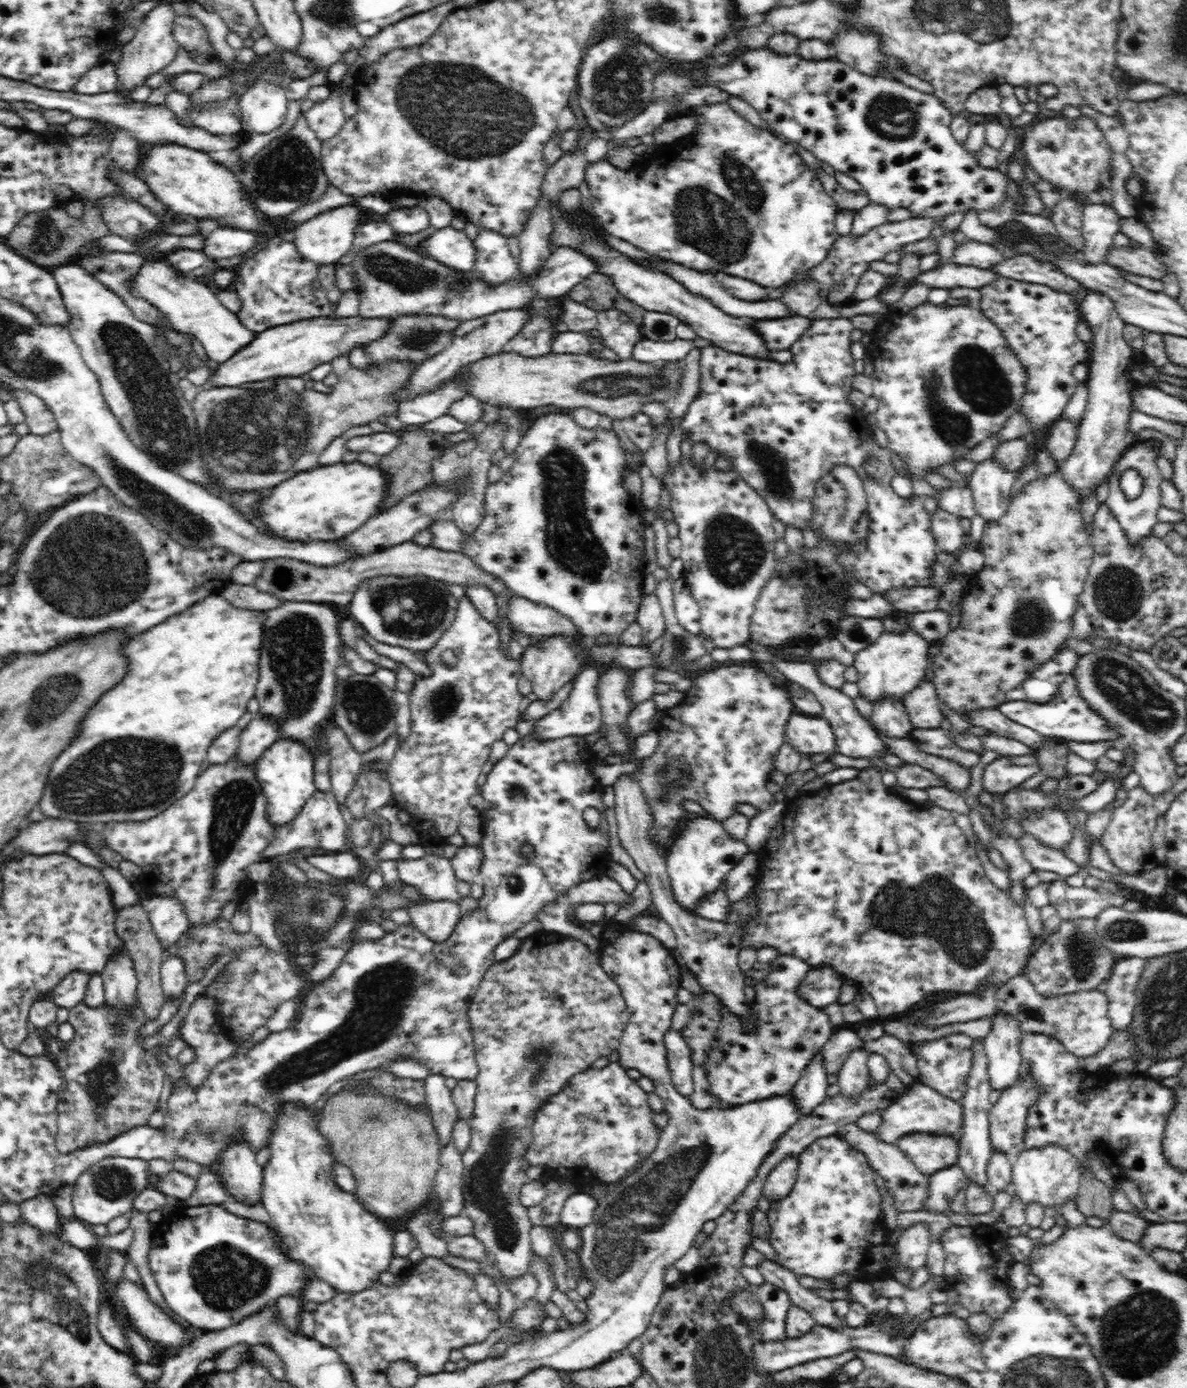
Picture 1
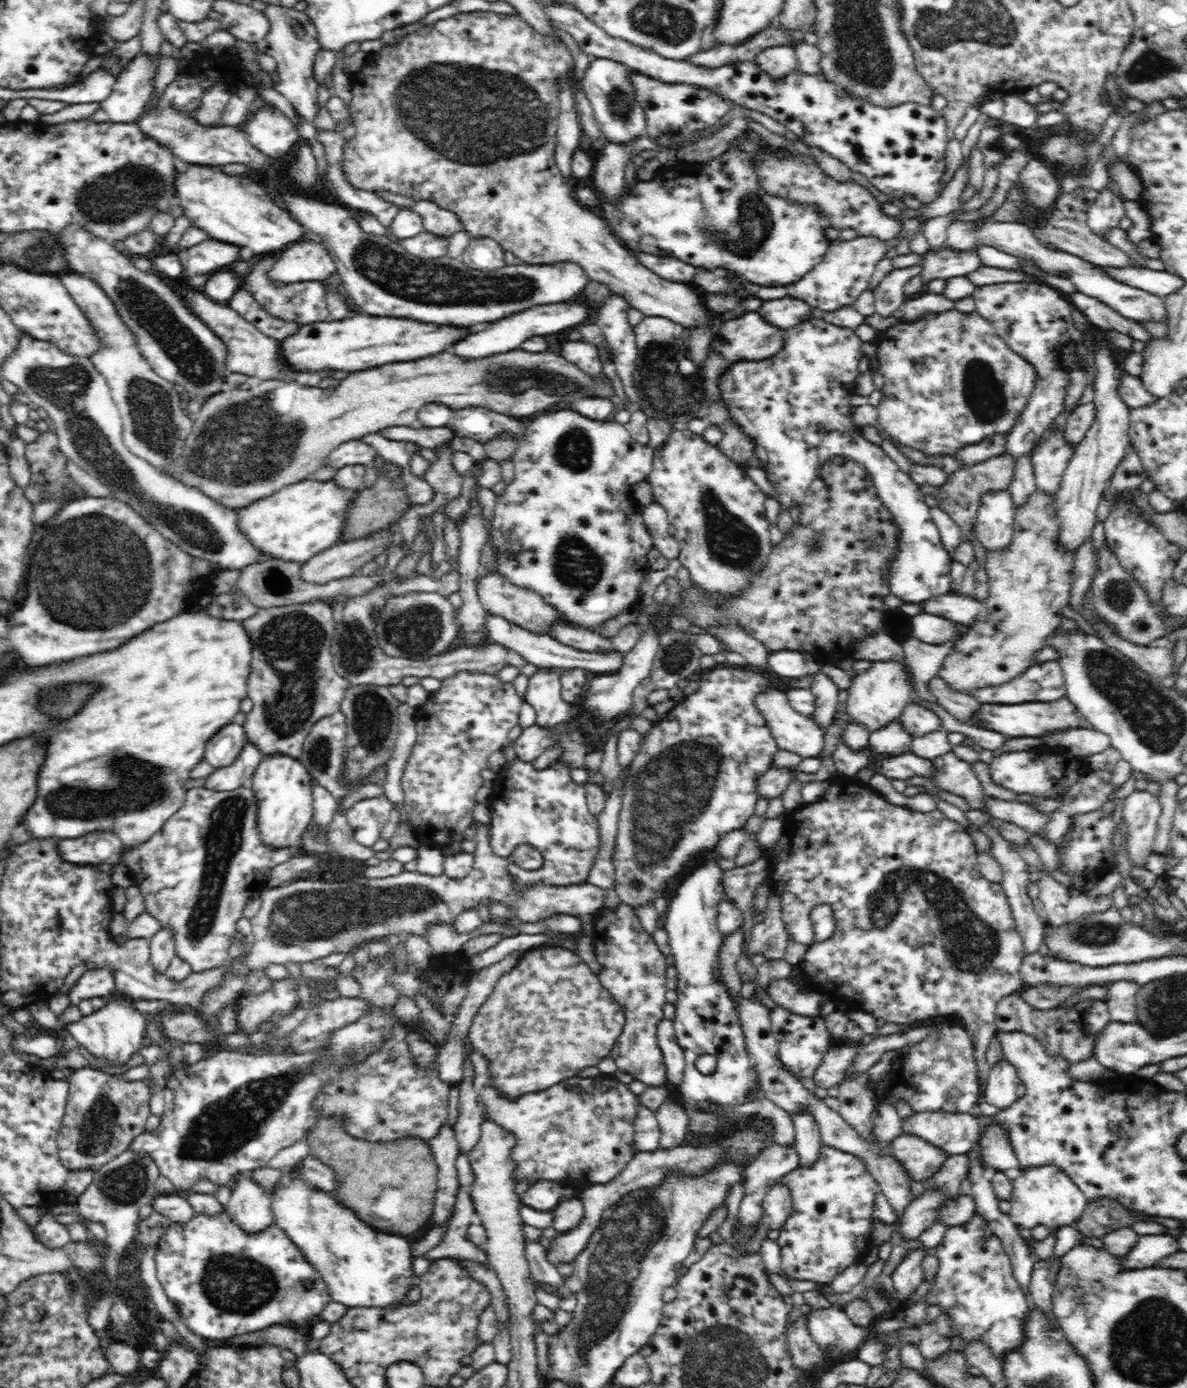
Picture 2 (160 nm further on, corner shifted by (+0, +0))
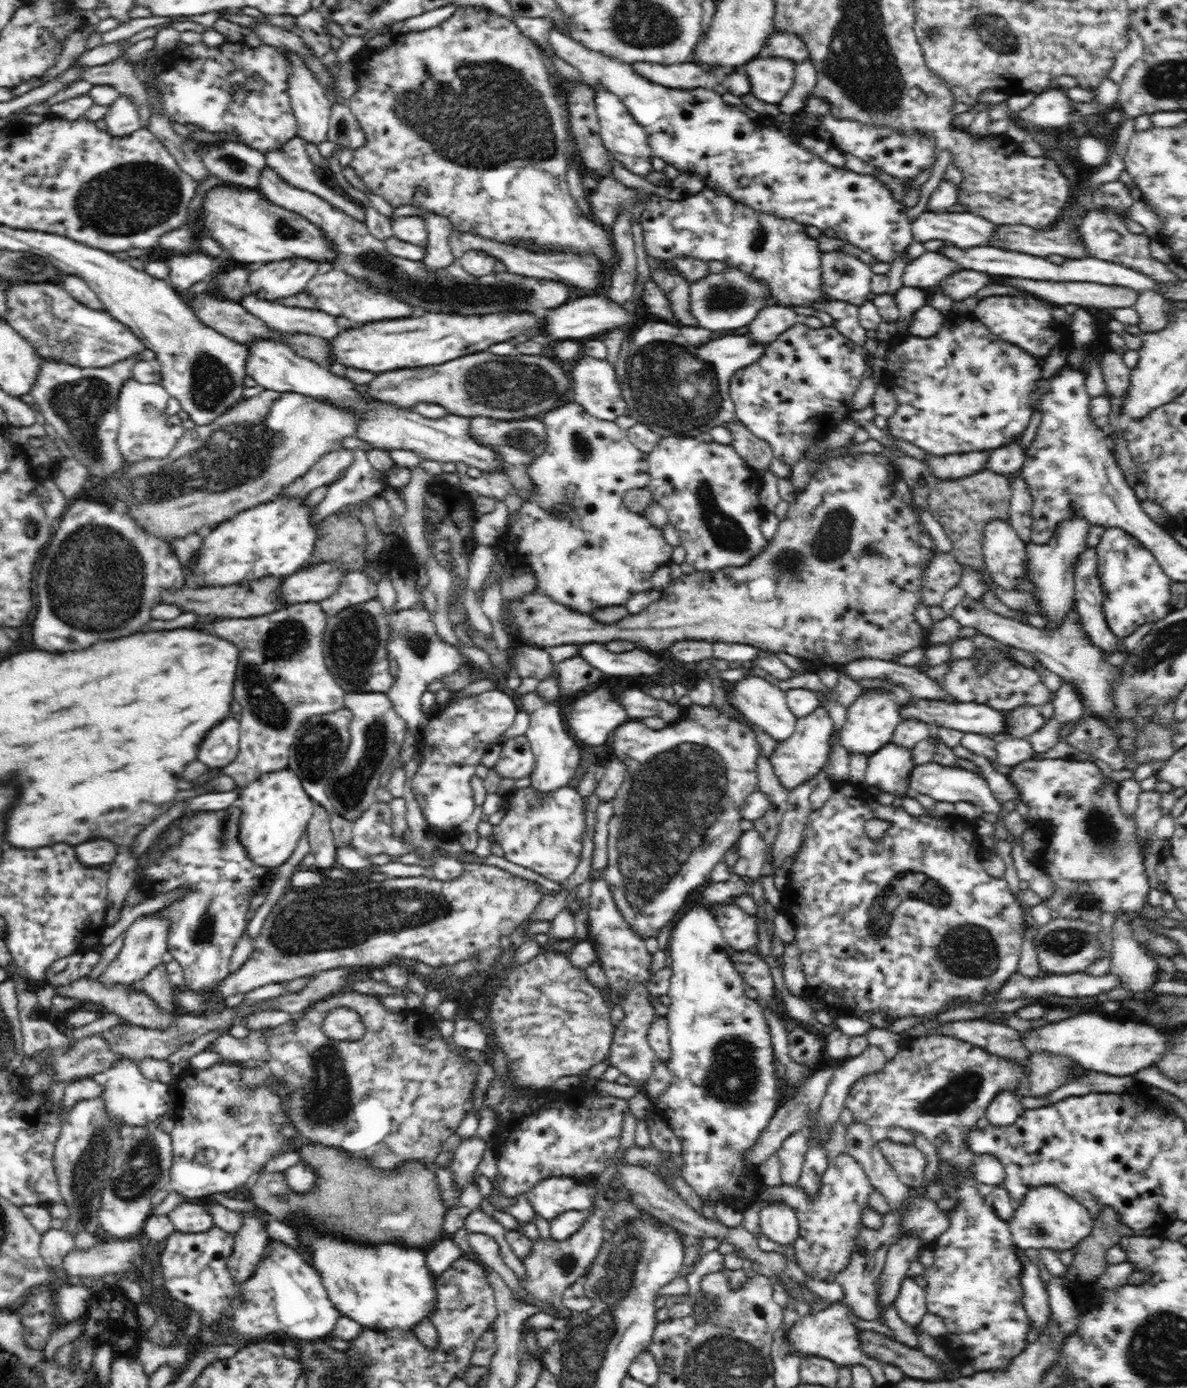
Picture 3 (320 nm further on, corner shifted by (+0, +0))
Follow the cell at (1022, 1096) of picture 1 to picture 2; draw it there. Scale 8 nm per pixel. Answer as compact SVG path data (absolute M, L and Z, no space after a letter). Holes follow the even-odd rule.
M999 1122L990 1124L979 1144L980 1157L989 1173L996 1171L1004 1173L1006 1170L1019 1168L1020 1163L1016 1159L1016 1152L1012 1149L1012 1143L1003 1124Z

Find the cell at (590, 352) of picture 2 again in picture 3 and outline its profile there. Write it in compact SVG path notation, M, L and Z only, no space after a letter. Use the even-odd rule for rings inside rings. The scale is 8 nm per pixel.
M582 354L576 360L573 370L570 374L572 380L572 397L574 401L578 401L588 414L608 421L627 421L627 404L622 397L622 389L620 383L616 379L616 371L614 365L608 363L606 359L598 360L587 354Z

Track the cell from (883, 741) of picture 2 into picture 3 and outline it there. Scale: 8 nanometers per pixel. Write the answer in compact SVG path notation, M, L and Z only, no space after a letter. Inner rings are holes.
M888 742L867 757L866 786L876 787L884 793L896 793L896 797L902 799L909 797L908 776L914 766L910 749Z

